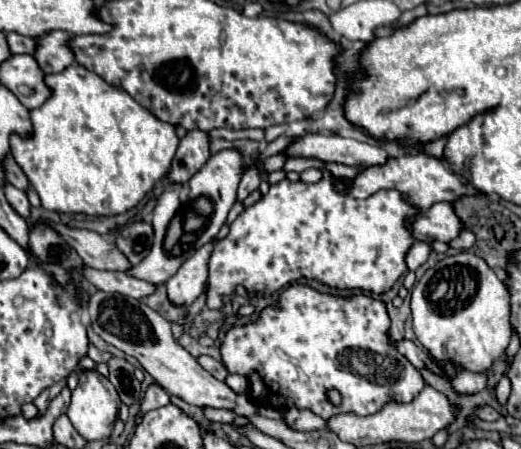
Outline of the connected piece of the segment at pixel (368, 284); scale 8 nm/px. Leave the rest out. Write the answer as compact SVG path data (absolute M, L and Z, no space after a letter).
M288 179L272 185L270 191L252 207L244 209L238 219L230 225L230 231L220 239L210 257L210 277L208 277L208 301L210 309L220 309L220 297L228 291L234 293L236 285L244 285L248 291L258 291L262 295L276 293L288 283L300 277L322 281L338 289L360 289L372 293L388 291L400 275L404 275L406 263L404 255L414 243L406 221L416 217L416 209L408 207L396 191L376 191L366 199L352 199L340 195L332 189L334 179L322 179L318 183L292 183Z

